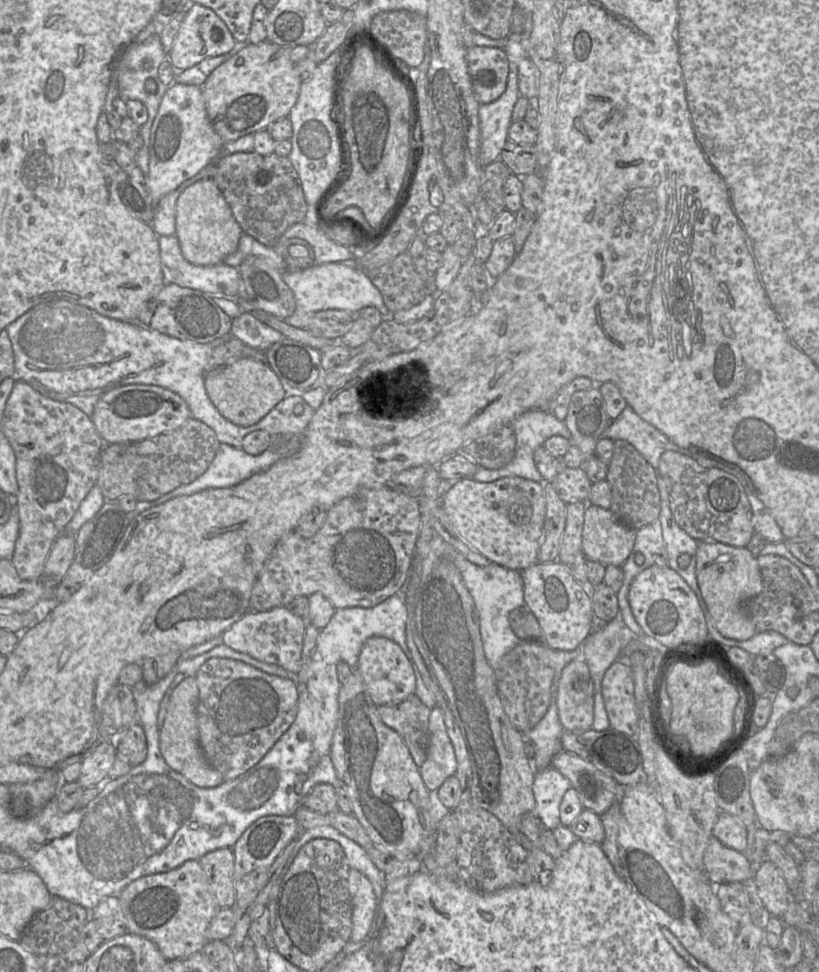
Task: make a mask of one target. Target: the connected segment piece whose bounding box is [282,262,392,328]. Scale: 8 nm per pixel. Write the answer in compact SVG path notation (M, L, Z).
M329 262L304 270L282 271L282 278L294 294L297 314L291 318L291 326L295 328L305 328L309 314L323 310L345 310L356 315L362 308L372 306L380 311L384 320L392 314L365 271L351 263Z

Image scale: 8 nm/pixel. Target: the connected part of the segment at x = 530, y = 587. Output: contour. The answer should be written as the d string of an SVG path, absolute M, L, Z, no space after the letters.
M560 562L537 563L520 571L524 586L525 607L537 618L542 642L553 650L575 651L592 633L594 614L589 585L579 584Z

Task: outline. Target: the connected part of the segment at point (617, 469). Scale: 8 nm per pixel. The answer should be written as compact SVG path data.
M615 440L613 456L608 464L605 479L611 487L611 506L609 510L623 525L638 530L659 518L660 494L657 477L653 467L625 440Z

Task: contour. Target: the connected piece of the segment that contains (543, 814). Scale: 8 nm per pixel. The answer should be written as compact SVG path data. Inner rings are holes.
M552 767L535 773L532 786L536 802L535 813L546 829L552 831L561 825L559 807L570 788L572 784L569 779Z

